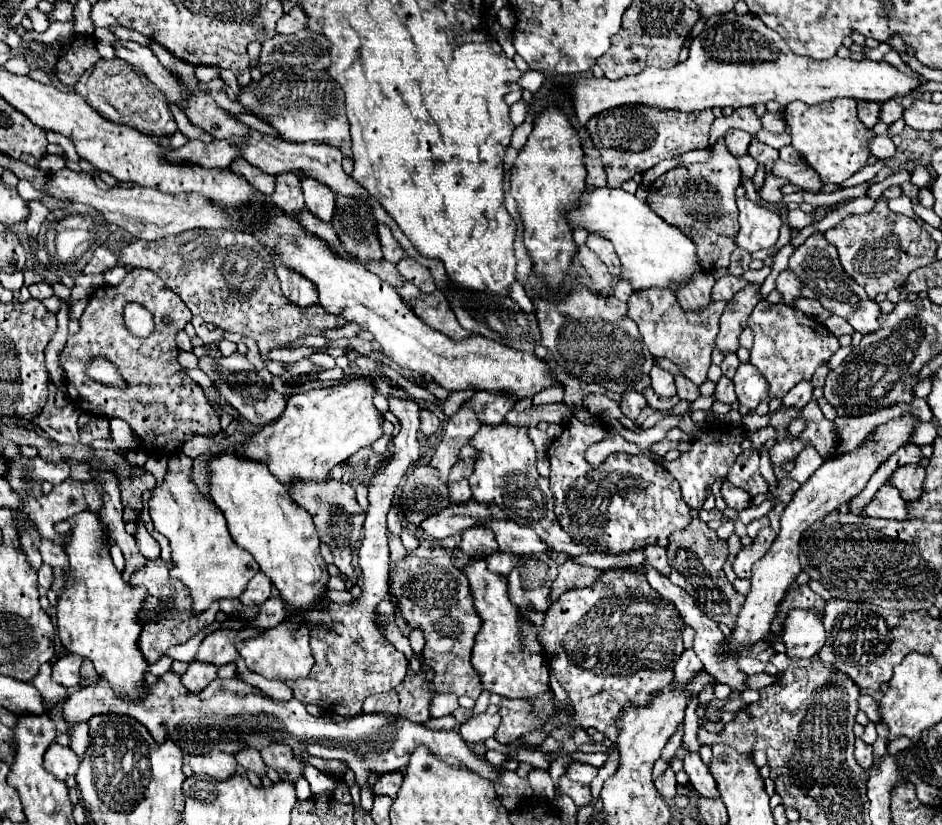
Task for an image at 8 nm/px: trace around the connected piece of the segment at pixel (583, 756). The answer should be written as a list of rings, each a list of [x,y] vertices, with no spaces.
[[[580,751],[574,752],[574,759],[589,763],[594,765],[595,767],[601,767],[607,760],[608,756],[606,753],[598,752],[598,753],[583,753]]]

